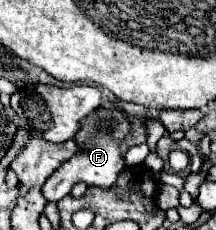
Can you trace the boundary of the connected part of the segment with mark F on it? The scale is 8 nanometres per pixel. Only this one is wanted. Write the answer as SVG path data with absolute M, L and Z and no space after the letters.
M119 99L105 101L97 111L93 111L87 119L81 121L79 131L73 137L77 141L77 153L75 157L63 161L63 165L43 185L45 199L57 203L63 197L67 197L77 183L85 183L87 187L111 189L119 173L125 169L125 157L121 151L121 143L129 133L131 133L131 121L123 109L123 101Z

